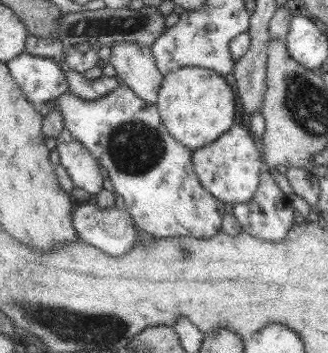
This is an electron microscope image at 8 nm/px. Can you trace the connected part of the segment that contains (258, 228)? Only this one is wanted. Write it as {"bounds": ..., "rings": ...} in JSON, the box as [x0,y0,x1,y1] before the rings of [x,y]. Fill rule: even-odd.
{"bounds":[233,171,295,240],"rings":[[[267,171],[260,174],[257,190],[251,200],[233,204],[233,215],[241,225],[242,232],[263,240],[283,240],[289,232],[289,227],[295,223],[295,211],[290,197],[279,189]]]}

